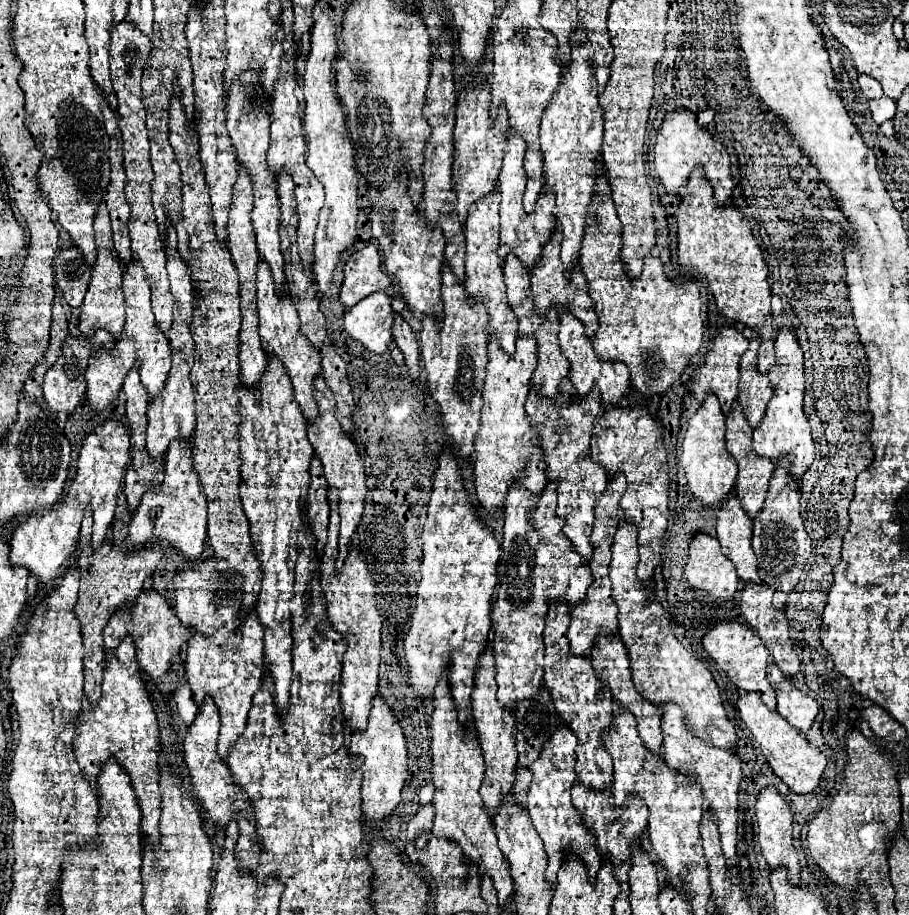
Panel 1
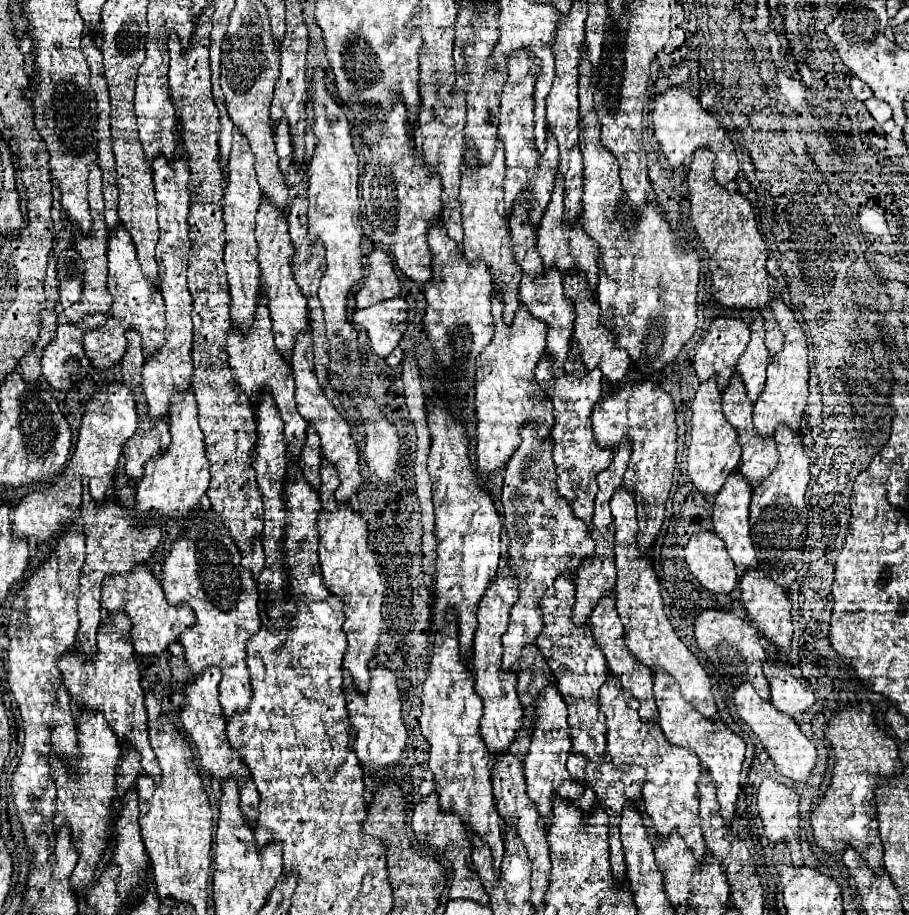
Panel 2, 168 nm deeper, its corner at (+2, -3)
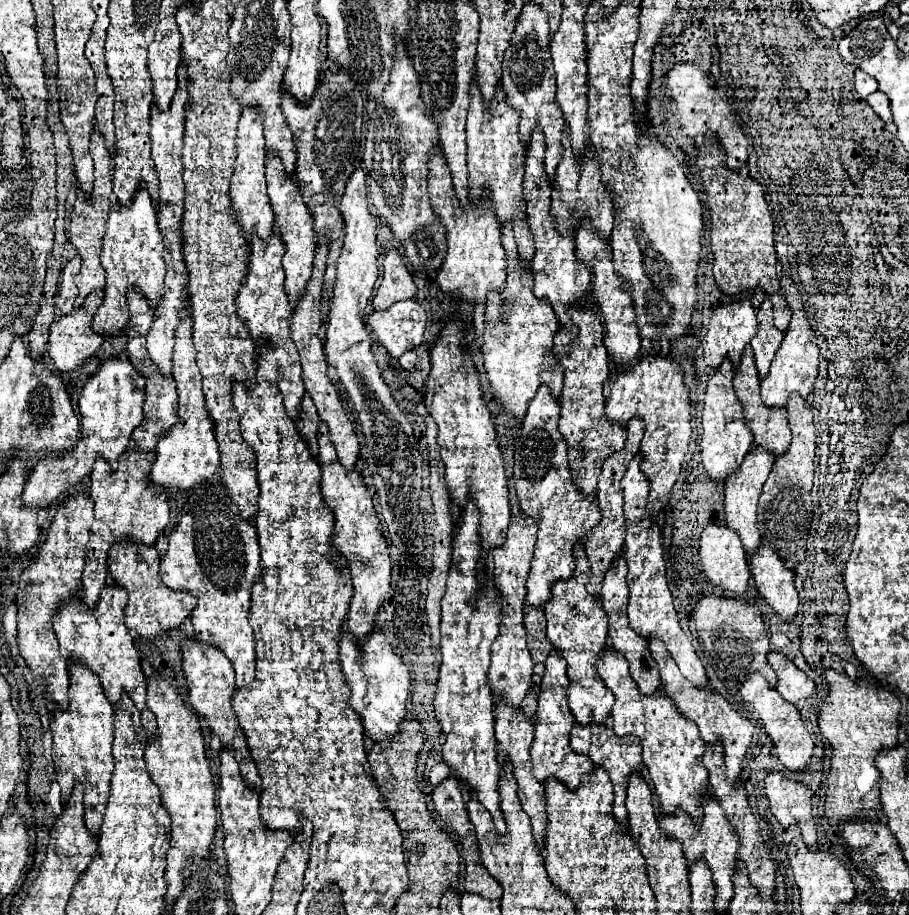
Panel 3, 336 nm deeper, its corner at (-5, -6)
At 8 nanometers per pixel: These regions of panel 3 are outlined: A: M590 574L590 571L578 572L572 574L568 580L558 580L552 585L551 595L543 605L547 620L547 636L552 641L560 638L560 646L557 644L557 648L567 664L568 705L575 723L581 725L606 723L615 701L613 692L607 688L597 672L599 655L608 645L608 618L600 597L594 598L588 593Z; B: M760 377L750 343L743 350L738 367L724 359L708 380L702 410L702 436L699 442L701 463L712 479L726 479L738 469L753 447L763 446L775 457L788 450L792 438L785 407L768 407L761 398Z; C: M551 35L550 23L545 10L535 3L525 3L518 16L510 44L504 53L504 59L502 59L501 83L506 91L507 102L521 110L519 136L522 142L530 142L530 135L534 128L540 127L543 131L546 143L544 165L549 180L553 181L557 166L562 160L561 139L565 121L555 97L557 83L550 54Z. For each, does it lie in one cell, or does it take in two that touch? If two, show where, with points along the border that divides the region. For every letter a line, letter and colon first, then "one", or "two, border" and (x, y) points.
A: one
B: two, border (735, 367), (732, 376), (732, 387), (741, 404), (745, 423), (753, 435), (754, 444)
C: one

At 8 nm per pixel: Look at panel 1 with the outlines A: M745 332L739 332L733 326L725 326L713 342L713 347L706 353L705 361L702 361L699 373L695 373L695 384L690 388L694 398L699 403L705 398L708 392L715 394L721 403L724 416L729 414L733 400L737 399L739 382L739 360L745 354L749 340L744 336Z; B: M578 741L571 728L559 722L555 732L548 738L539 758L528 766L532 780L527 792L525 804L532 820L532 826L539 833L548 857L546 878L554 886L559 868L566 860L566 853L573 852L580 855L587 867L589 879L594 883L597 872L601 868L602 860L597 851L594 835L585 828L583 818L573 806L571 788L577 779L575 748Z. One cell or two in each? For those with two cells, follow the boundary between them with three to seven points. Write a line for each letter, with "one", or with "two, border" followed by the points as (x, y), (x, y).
A: one
B: one

